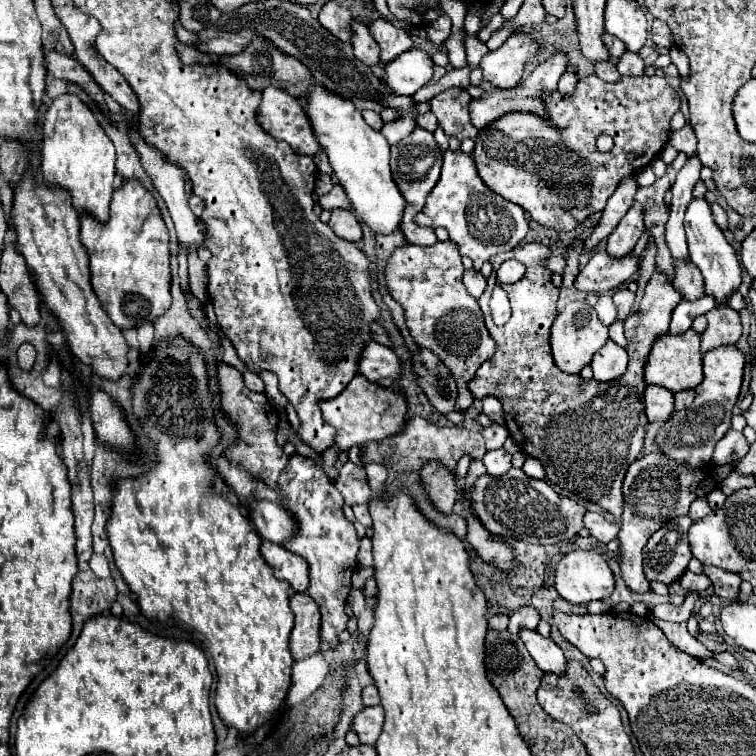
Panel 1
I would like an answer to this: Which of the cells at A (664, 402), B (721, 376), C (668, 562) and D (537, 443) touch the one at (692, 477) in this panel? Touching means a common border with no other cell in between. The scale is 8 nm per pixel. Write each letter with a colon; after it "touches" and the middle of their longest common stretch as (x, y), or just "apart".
A: apart
B: touches (680, 462)
C: touches (649, 538)
D: touches (622, 485)

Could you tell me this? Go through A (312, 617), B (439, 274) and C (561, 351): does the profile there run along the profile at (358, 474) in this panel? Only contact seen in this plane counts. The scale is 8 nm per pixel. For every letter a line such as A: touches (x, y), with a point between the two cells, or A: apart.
A: apart
B: apart
C: apart

